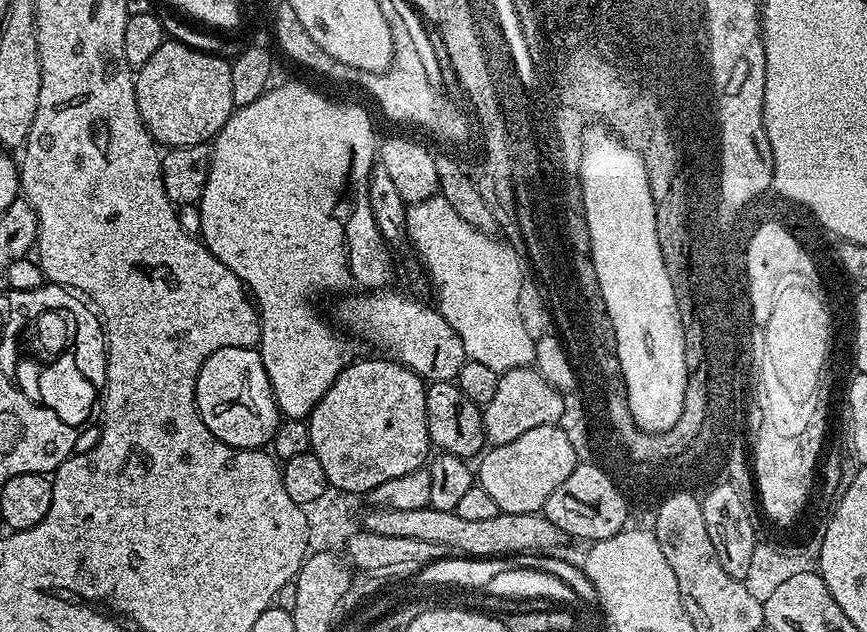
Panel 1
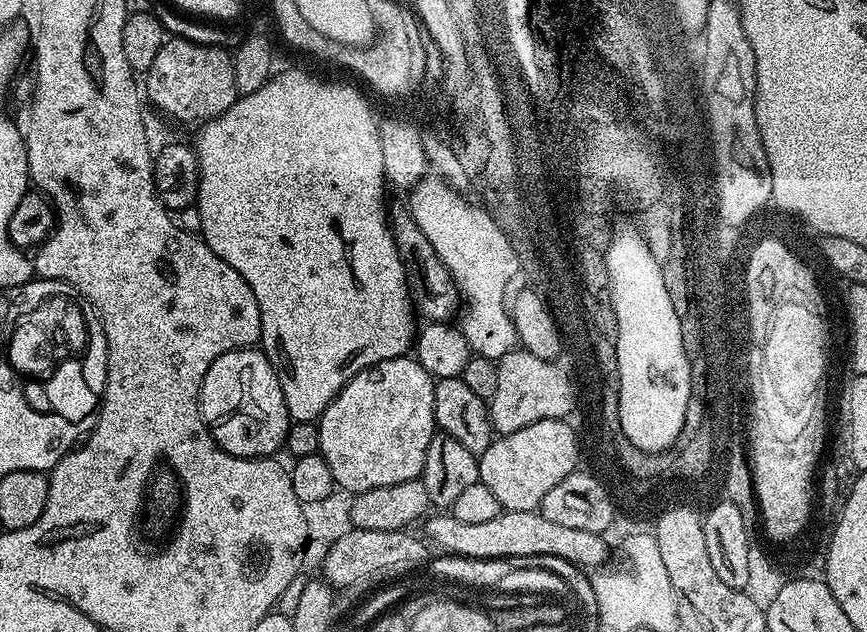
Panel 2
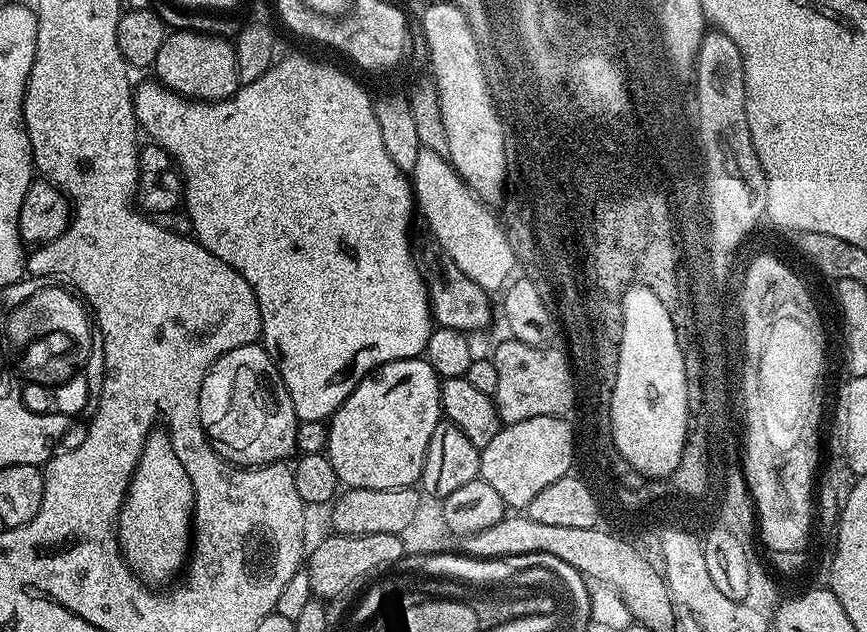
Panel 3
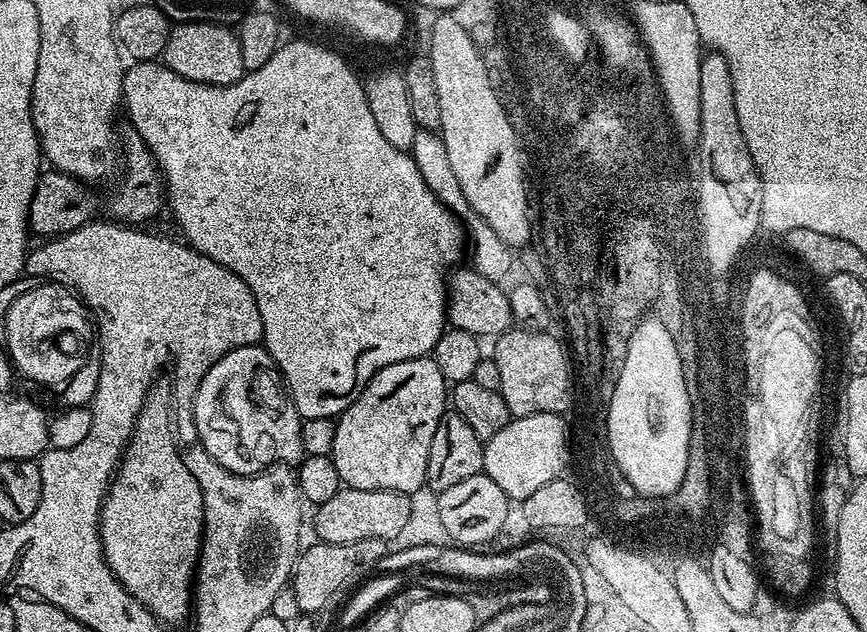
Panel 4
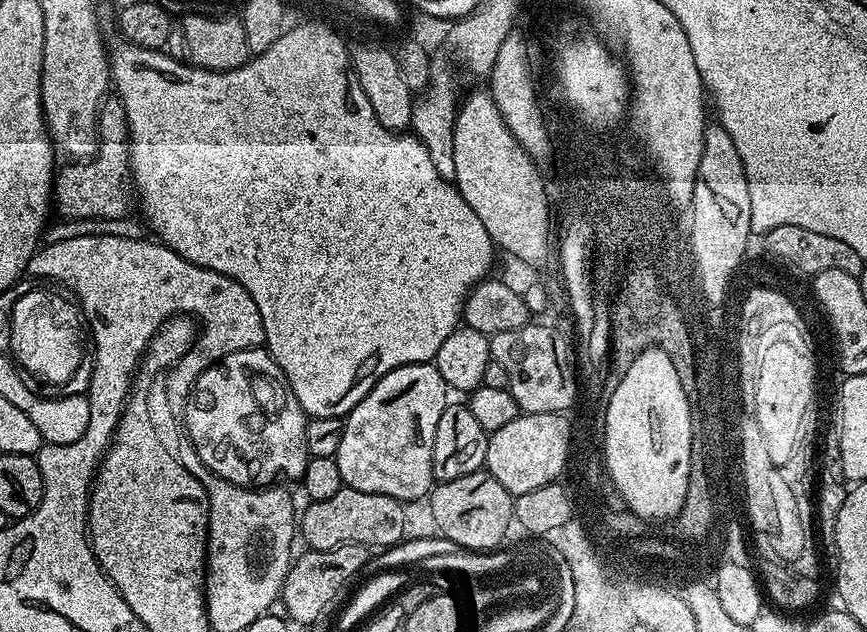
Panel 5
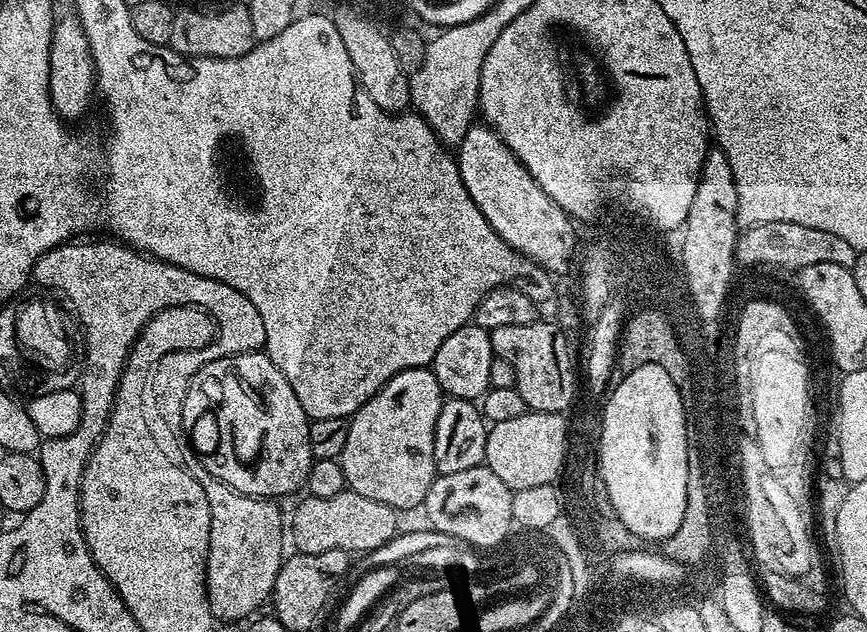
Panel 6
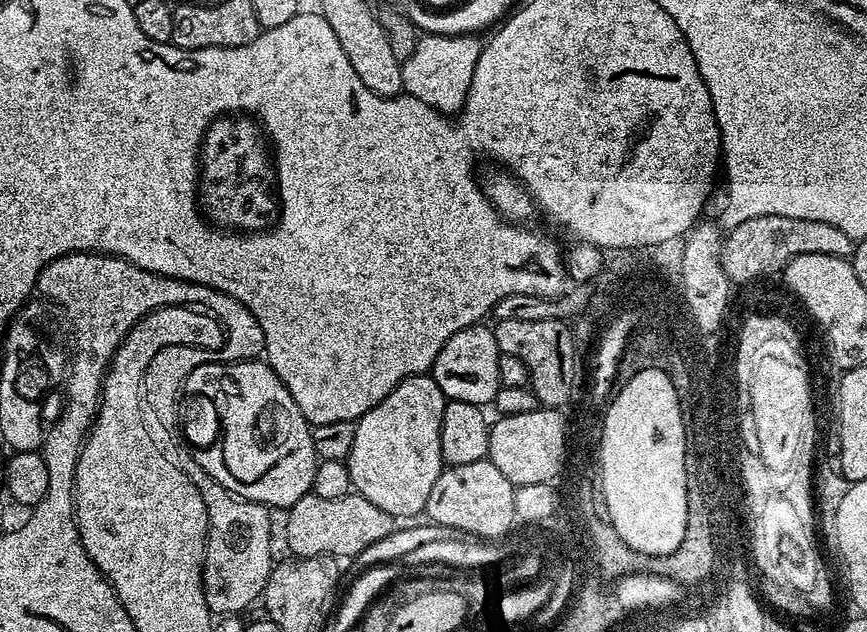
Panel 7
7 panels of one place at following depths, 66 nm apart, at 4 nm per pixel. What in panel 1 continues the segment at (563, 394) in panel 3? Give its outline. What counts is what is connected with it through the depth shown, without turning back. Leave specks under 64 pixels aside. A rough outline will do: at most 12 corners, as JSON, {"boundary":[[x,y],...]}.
{"boundary":[[535,367],[498,375],[489,445],[560,424],[565,397]]}

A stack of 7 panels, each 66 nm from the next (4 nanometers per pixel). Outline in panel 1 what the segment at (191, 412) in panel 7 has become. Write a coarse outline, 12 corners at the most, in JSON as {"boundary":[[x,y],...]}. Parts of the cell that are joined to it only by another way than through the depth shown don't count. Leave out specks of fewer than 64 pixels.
{"boundary":[[256,348],[214,350],[196,379],[210,434],[271,445],[282,419]]}

